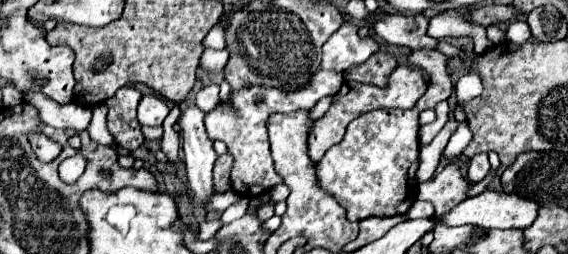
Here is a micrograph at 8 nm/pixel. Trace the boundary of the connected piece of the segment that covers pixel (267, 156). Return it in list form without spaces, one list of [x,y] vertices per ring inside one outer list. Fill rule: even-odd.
[[[317,70],[313,80],[303,90],[285,94],[275,88],[251,86],[251,88],[231,94],[229,102],[217,104],[217,108],[211,114],[205,114],[207,136],[211,140],[223,140],[227,144],[229,154],[233,154],[233,158],[235,158],[233,170],[231,170],[231,184],[239,196],[245,196],[245,198],[261,196],[267,190],[271,190],[275,184],[281,182],[279,174],[273,168],[273,160],[271,160],[269,136],[267,136],[267,128],[265,128],[267,116],[273,112],[293,112],[299,108],[311,110],[319,98],[323,98],[327,94],[335,94],[341,86],[343,86],[341,74]]]

